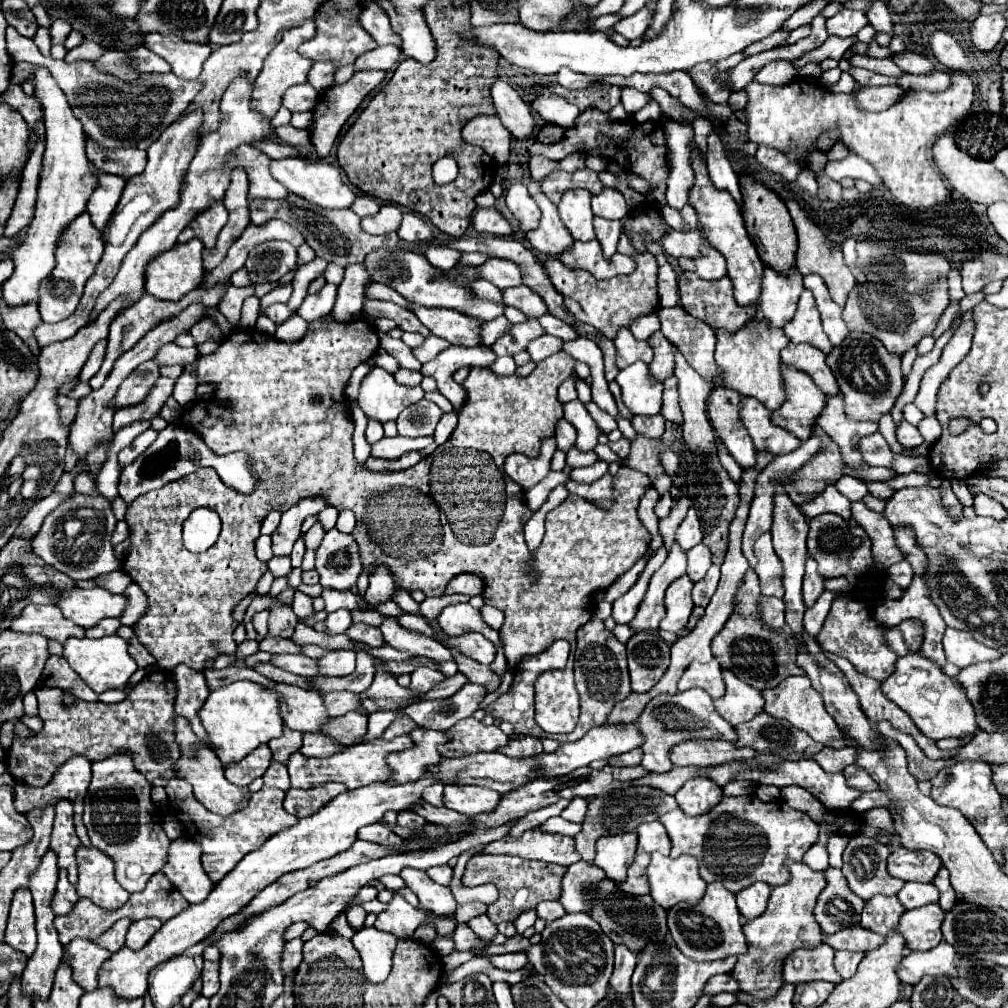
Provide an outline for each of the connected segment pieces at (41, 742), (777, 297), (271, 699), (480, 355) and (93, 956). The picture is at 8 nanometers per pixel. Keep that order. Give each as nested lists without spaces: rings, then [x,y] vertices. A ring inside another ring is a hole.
[[[161,670],[145,676],[119,704],[77,700],[71,706],[63,706],[63,690],[59,688],[35,688],[35,694],[39,700],[39,716],[45,726],[33,738],[15,738],[7,752],[7,768],[19,782],[47,786],[59,764],[65,764],[73,756],[97,762],[115,754],[133,754],[135,770],[149,774],[147,778],[153,786],[167,786],[167,780],[175,776],[173,764],[179,758],[173,722],[177,686],[171,672]]]
[[[765,266],[759,298],[761,316],[765,316],[773,328],[783,328],[783,324],[795,314],[803,288],[803,276],[797,272],[797,266],[793,266],[791,272],[775,272]]]
[[[235,682],[213,690],[199,710],[201,724],[209,736],[209,746],[219,756],[223,766],[243,760],[257,746],[267,744],[283,734],[283,720],[279,716],[279,694],[255,682]]]
[[[449,346],[441,354],[437,354],[431,362],[423,364],[421,374],[433,376],[437,380],[439,392],[453,404],[455,410],[463,406],[465,394],[463,388],[453,382],[453,372],[463,366],[491,366],[495,362],[495,352],[489,346],[475,346],[475,348],[463,348],[463,346]]]
[[[75,938],[67,950],[65,950],[67,962],[71,964],[73,970],[73,978],[75,982],[85,990],[91,992],[97,988],[97,972],[101,968],[101,964],[111,956],[105,948],[99,948],[95,942],[91,940],[83,940],[83,938]]]

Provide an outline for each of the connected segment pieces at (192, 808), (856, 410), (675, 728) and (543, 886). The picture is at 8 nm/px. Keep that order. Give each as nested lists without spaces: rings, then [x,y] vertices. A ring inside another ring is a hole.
[[[263,786],[259,792],[255,792],[251,796],[247,808],[243,808],[237,814],[231,814],[227,818],[207,810],[193,794],[179,796],[173,800],[173,804],[179,808],[179,814],[176,814],[176,817],[183,824],[185,834],[191,840],[199,842],[203,848],[203,856],[201,856],[203,870],[217,884],[221,878],[225,878],[243,860],[245,854],[259,850],[271,836],[275,836],[275,834],[297,824],[297,818],[285,812],[283,798],[285,798],[285,794],[279,788]]]
[[[849,332],[843,344],[835,346],[827,354],[827,364],[833,370],[837,384],[843,392],[845,412],[849,418],[877,422],[885,412],[891,410],[893,402],[901,394],[901,388],[903,388],[901,356],[887,352],[887,348],[869,334]]]
[[[693,688],[687,692],[677,692],[673,696],[657,696],[653,698],[645,712],[639,716],[637,726],[641,730],[641,734],[645,736],[643,742],[643,768],[647,768],[649,772],[657,772],[657,774],[665,774],[673,768],[671,760],[669,760],[669,750],[671,746],[675,746],[677,742],[683,740],[697,740],[697,738],[711,738],[711,740],[727,740],[727,742],[735,742],[737,740],[737,732],[735,728],[717,714],[715,706],[713,706],[713,698],[707,696],[703,690]]]
[[[479,854],[471,856],[467,862],[463,882],[467,886],[477,886],[477,884],[487,884],[493,882],[499,888],[499,900],[489,906],[487,916],[499,924],[499,922],[513,922],[523,910],[535,908],[543,900],[559,900],[561,896],[561,878],[567,872],[567,868],[559,864],[547,864],[539,860],[523,860],[515,856],[489,856],[489,854]]]

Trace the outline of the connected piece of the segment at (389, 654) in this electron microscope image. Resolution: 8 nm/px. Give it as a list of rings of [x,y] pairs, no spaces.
[[[383,644],[383,646],[379,646],[379,648],[369,648],[369,646],[365,646],[363,650],[365,650],[367,654],[371,654],[373,658],[377,656],[379,660],[407,660],[407,658],[413,658],[413,654],[393,650],[389,644]]]

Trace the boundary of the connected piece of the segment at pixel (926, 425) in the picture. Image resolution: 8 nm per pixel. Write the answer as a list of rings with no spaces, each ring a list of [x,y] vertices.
[[[925,416],[919,422],[917,428],[919,428],[919,432],[921,432],[921,436],[925,438],[927,444],[935,444],[939,440],[939,436],[941,436],[941,424],[939,424],[939,420],[935,416]]]

